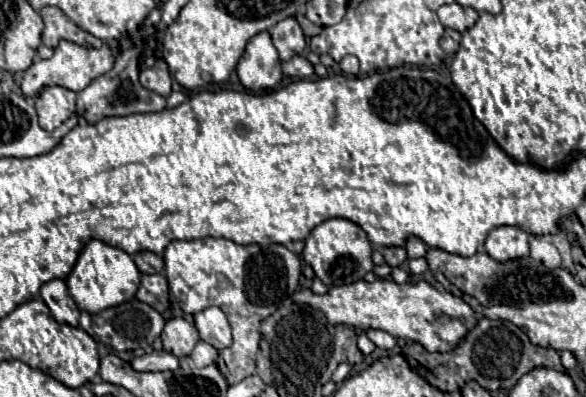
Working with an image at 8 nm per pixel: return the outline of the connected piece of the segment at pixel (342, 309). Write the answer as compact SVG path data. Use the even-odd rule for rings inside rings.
M360 280L350 286L334 286L328 294L318 296L312 290L294 294L294 300L320 308L330 324L346 324L354 328L376 328L396 338L410 338L422 344L428 352L450 352L462 344L466 334L474 328L476 312L460 296L452 292L440 292L426 280L396 284L392 280L376 280L372 284Z

